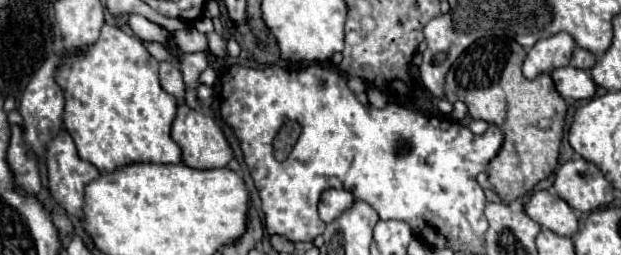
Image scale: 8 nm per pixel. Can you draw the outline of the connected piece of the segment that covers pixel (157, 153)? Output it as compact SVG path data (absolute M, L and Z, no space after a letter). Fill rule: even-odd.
M105 23L97 43L89 45L85 51L71 53L67 49L57 51L61 57L55 71L55 81L65 95L65 115L63 123L77 145L81 159L93 163L99 171L115 171L129 163L179 163L181 149L171 139L171 123L177 111L177 101L165 93L159 85L157 69L159 63L143 47L141 39L125 33L123 29Z

